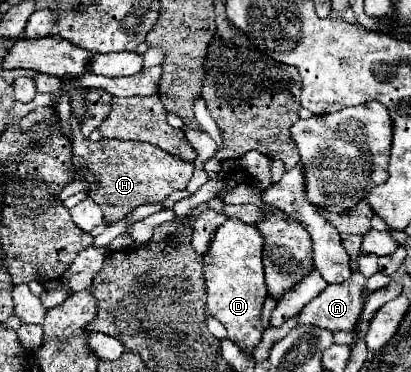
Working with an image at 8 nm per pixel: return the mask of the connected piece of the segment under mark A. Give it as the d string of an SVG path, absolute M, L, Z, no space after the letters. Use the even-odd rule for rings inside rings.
M352 273L352 279L340 285L328 285L300 311L298 323L314 323L330 331L352 331L362 313L360 295L364 287L366 277L362 273Z

